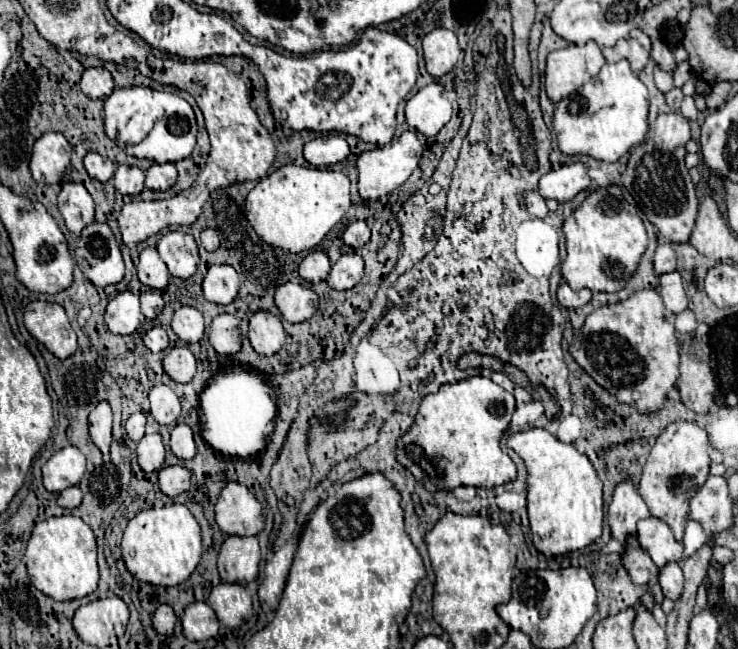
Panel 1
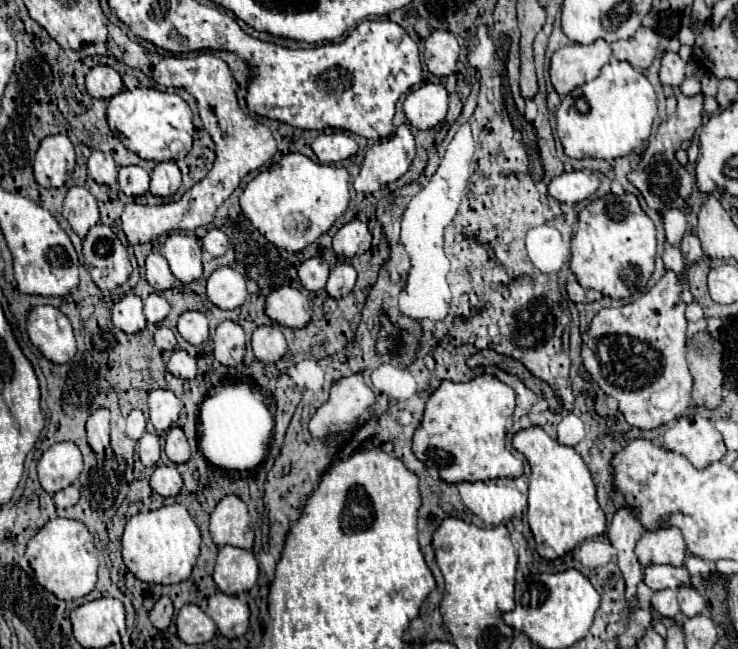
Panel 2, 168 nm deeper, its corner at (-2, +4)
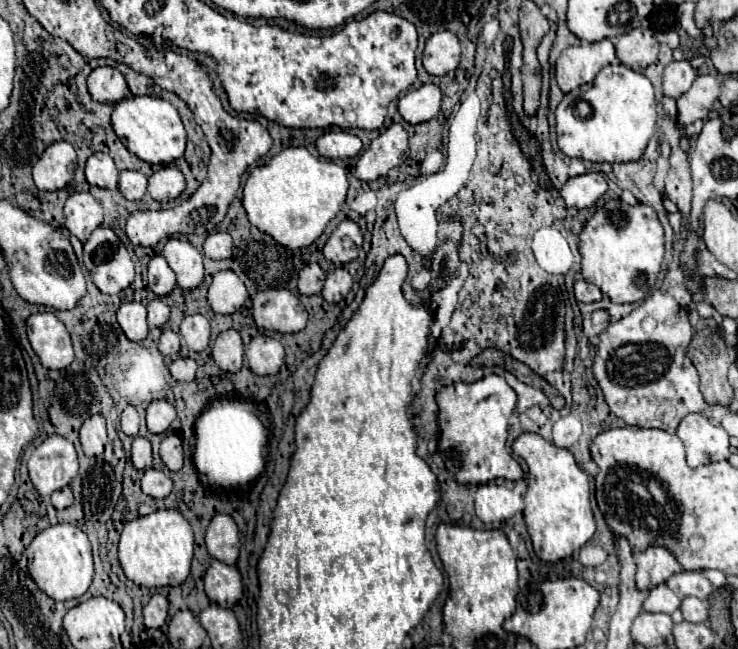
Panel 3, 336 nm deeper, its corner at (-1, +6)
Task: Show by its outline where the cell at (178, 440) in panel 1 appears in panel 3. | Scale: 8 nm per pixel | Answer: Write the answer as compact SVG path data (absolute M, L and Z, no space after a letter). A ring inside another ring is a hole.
M168 435L162 439L160 459L172 473L182 469L182 441L178 435Z

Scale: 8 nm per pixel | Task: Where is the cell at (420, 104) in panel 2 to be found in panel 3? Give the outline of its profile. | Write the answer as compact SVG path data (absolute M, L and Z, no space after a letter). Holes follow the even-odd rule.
M428 83L402 95L398 101L398 111L404 117L404 121L408 121L410 125L418 125L438 115L440 101L442 101L440 87Z

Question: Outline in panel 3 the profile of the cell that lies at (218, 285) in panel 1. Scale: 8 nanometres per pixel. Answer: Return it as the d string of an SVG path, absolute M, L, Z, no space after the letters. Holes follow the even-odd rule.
M220 271L208 287L208 303L216 313L236 313L246 301L246 287L234 271Z

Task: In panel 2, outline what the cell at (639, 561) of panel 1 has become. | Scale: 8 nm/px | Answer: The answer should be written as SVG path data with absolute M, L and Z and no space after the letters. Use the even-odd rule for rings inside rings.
M647 565L647 567L643 569L643 583L645 583L651 591L677 589L677 587L689 583L689 573L687 573L685 567Z

